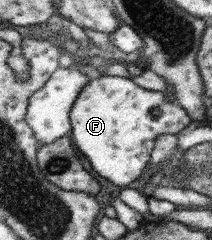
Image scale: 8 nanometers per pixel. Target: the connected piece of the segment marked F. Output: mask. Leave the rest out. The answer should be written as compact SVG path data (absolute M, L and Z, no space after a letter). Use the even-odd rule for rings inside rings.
M99 76L90 79L77 95L73 109L70 110L70 134L73 139L77 139L77 147L89 161L93 172L97 172L103 179L119 188L126 188L127 184L135 181L147 166L155 138L166 133L175 134L191 120L192 117L188 116L185 110L180 110L175 104L163 100L160 87L154 90L144 89L129 78Z

